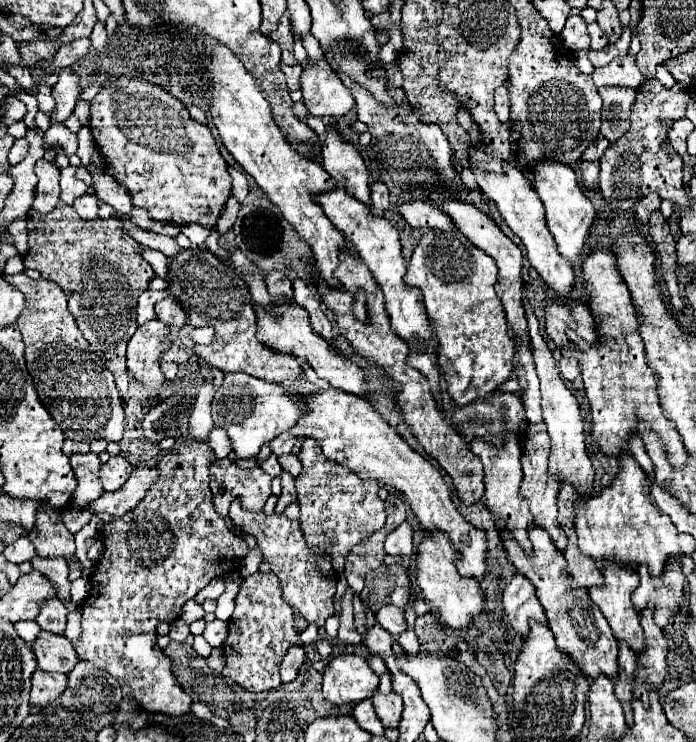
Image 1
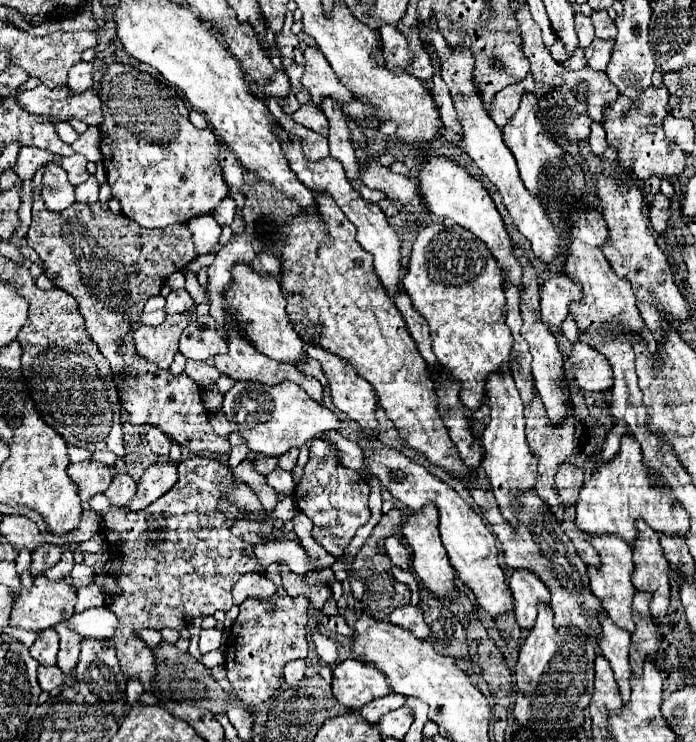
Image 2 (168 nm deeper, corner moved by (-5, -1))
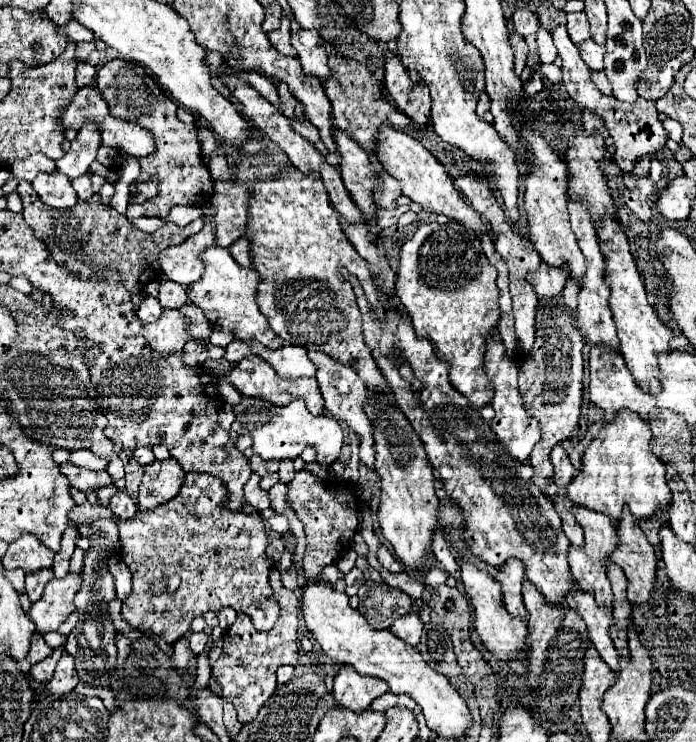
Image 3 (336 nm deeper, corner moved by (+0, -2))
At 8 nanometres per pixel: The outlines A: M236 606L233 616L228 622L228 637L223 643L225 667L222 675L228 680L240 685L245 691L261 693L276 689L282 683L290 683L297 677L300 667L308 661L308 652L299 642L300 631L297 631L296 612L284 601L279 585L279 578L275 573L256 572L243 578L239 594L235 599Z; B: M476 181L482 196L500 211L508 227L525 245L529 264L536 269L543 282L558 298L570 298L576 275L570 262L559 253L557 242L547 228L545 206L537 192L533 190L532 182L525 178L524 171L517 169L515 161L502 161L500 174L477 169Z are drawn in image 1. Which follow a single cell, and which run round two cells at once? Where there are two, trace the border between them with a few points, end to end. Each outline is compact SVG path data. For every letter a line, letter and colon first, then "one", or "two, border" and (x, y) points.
A: two, border (300, 645), (291, 646), (282, 657), (279, 663), (279, 677), (282, 681)
B: one

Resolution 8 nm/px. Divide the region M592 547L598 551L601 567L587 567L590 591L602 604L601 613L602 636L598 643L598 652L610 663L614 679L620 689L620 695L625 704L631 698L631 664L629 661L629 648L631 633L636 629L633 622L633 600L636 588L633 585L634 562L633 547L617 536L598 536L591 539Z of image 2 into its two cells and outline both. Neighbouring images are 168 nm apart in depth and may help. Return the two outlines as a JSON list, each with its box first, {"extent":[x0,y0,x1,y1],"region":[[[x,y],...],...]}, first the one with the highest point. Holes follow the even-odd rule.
[{"extent":[587,536,636,633],"region":[[[598,536],[591,539],[592,547],[598,551],[601,567],[587,567],[590,591],[602,604],[603,612],[609,616],[619,628],[633,633],[636,625],[633,622],[633,600],[636,588],[633,585],[634,562],[633,547],[617,536]]]},{"extent":[598,612,633,705],"region":[[[605,612],[601,613],[601,626],[602,636],[598,643],[598,652],[610,663],[625,705],[630,702],[633,677],[629,661],[631,633],[614,624]]]}]

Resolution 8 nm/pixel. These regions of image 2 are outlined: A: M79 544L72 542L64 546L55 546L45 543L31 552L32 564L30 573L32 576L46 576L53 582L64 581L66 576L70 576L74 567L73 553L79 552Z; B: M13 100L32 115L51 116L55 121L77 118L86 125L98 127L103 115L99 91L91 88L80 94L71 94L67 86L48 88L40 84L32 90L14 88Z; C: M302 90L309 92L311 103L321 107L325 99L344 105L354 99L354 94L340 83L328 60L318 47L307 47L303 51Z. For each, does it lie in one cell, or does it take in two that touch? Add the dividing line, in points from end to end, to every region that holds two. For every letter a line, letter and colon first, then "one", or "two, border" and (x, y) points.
A: two, border (72, 553), (66, 550), (59, 560), (48, 567), (43, 574)
B: one
C: one

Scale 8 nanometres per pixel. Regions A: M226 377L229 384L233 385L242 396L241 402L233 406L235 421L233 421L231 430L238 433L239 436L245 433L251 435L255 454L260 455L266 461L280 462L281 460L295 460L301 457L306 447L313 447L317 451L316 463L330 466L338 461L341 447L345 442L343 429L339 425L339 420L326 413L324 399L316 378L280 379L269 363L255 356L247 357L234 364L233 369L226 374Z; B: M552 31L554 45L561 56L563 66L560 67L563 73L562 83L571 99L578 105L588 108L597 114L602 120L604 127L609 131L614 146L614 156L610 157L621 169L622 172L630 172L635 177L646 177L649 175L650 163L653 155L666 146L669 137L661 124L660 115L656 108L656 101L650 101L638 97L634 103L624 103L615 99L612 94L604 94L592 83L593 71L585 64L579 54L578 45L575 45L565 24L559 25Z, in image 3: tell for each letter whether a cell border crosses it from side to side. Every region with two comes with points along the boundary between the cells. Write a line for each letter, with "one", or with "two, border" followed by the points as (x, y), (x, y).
A: two, border (242, 396), (258, 397), (275, 405), (285, 405), (299, 397), (314, 415), (325, 413)
B: two, border (652, 155), (650, 153), (641, 156), (634, 163), (630, 172)

